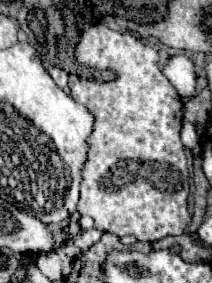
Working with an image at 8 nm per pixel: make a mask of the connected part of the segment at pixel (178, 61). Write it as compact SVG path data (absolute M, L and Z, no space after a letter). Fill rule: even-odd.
M172 55L164 63L164 75L168 81L174 85L180 97L194 97L194 87L196 87L196 73L194 73L194 63L186 55Z

